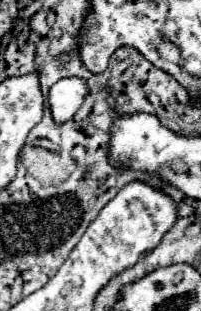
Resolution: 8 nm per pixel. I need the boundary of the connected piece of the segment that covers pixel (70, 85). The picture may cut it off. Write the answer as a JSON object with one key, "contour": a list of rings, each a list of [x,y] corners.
{"contour":[[[79,77],[59,79],[49,89],[49,99],[47,99],[51,115],[53,115],[53,121],[57,125],[67,123],[77,113],[77,109],[81,107],[85,95],[87,95],[85,79],[79,79]]]}

